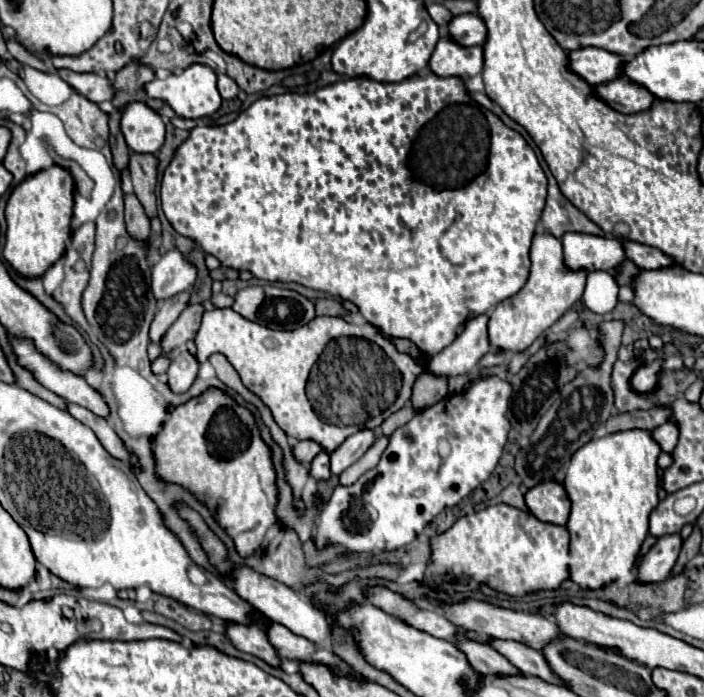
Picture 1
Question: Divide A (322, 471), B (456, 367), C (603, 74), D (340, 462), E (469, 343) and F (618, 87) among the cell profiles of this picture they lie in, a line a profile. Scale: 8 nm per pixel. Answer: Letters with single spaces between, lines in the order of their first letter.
A
B E
C
D
F

